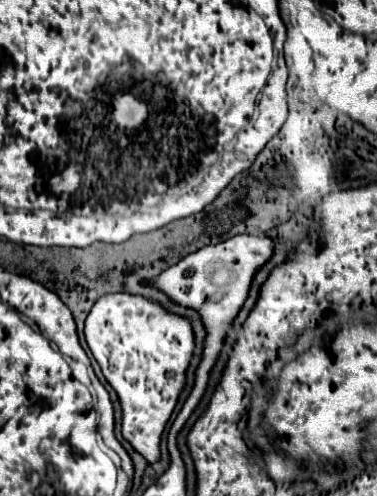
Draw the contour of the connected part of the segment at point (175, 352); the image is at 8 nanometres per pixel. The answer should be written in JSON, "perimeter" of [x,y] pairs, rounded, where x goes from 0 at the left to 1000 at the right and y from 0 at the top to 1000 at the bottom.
{"perimeter":[[[284,593],[252,609],[225,645],[225,685],[263,730],[273,758],[305,782],[321,823],[326,823],[326,883],[353,895],[353,903],[379,915],[401,935],[427,923],[422,891],[427,875],[469,819],[475,794],[491,782],[491,750],[507,734],[517,706],[517,673],[507,645],[438,625],[416,605],[395,605],[353,593]]]}

